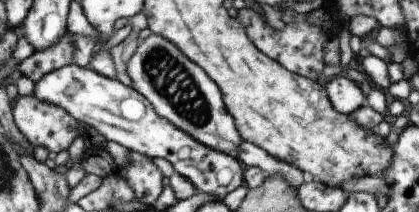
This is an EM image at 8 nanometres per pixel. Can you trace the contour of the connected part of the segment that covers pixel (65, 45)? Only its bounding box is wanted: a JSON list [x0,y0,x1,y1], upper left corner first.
[16,32,73,83]

